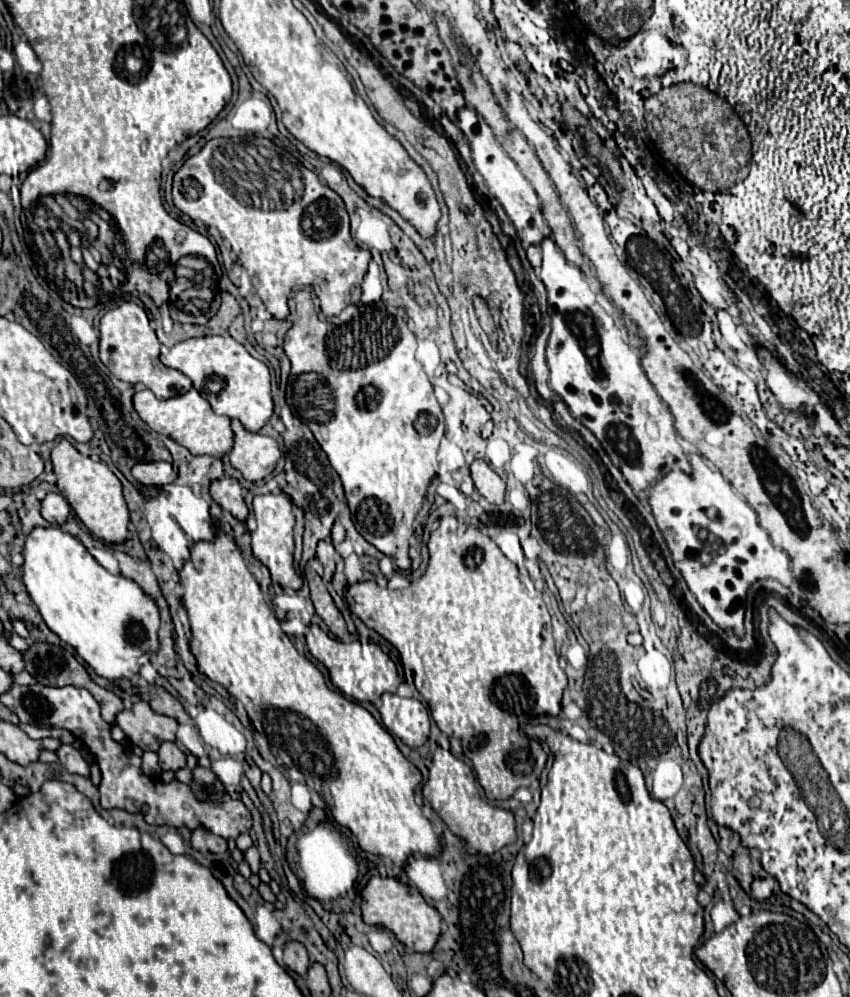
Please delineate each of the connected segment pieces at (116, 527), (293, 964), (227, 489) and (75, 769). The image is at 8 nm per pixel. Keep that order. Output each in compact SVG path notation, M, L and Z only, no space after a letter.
M62 439L52 449L52 463L54 463L54 473L58 477L56 487L70 503L76 517L88 527L88 531L96 539L102 539L106 543L124 543L128 537L130 515L126 501L122 497L122 483L110 471L110 467L104 461L92 461L90 457L84 457L66 439Z
M288 941L284 945L284 963L296 971L298 975L304 975L310 967L310 959L306 953L306 947L300 941Z
M222 477L222 479L212 481L210 483L210 495L222 509L232 513L240 521L246 521L248 507L242 499L242 487L234 477Z
M60 745L60 749L56 751L56 755L58 755L58 761L64 765L64 769L68 773L78 773L78 775L84 775L84 777L90 775L88 763L80 755L80 751L74 749L72 745Z

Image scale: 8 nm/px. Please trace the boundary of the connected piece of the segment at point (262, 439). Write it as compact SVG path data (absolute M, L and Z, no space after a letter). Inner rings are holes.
M232 419L234 447L230 451L230 463L248 481L260 481L270 475L280 459L280 447L274 437L250 433L238 419Z

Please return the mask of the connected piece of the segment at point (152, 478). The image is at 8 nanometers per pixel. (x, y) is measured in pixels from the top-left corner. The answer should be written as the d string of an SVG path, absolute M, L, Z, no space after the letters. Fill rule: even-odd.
M160 461L160 463L138 463L132 469L132 475L138 483L146 485L146 487L162 487L168 485L176 479L174 469L170 463Z

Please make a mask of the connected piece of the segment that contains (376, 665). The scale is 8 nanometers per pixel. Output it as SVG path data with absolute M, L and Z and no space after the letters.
M310 625L310 631L306 635L306 643L310 653L328 669L332 683L348 697L354 697L356 701L370 701L374 705L380 703L380 695L390 691L396 693L400 681L396 665L381 648L369 642L362 644L355 640L352 643L344 643L328 633L324 633L318 625Z

